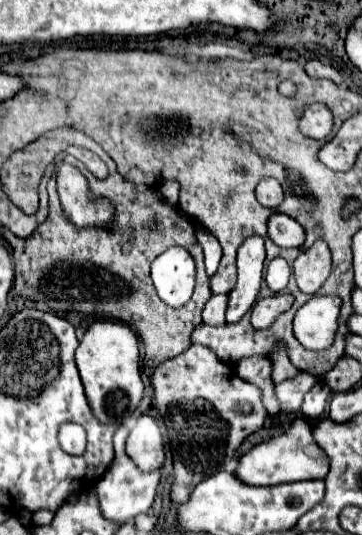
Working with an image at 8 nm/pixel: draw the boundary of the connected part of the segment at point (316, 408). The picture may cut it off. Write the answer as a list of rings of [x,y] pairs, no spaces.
[[[317,383],[307,395],[305,395],[305,401],[301,405],[301,415],[307,417],[307,419],[319,419],[323,415],[323,409],[327,405],[327,399],[329,399],[329,387],[327,385],[321,385]]]

